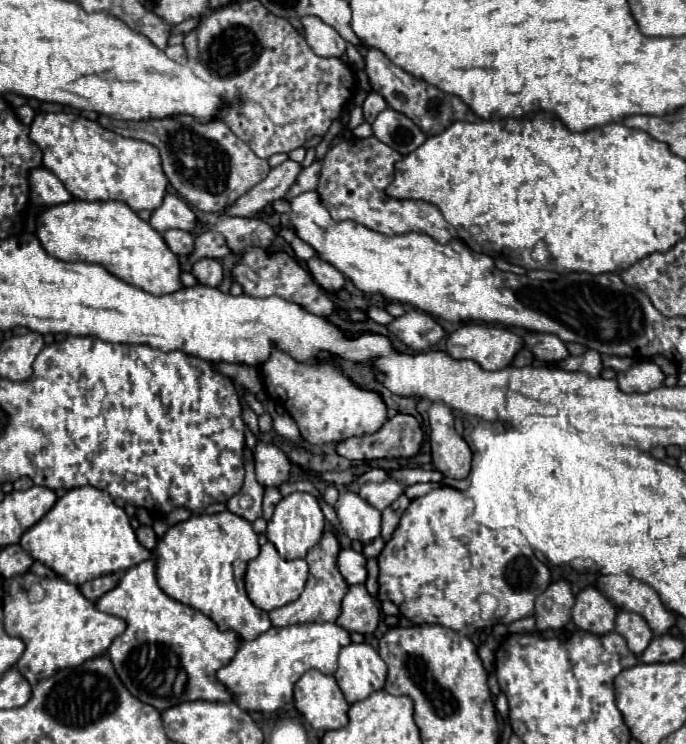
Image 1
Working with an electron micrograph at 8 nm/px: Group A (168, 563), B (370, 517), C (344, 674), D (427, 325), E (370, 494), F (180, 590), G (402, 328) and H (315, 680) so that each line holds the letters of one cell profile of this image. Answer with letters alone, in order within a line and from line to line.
A F
B
C
D G
E
H

